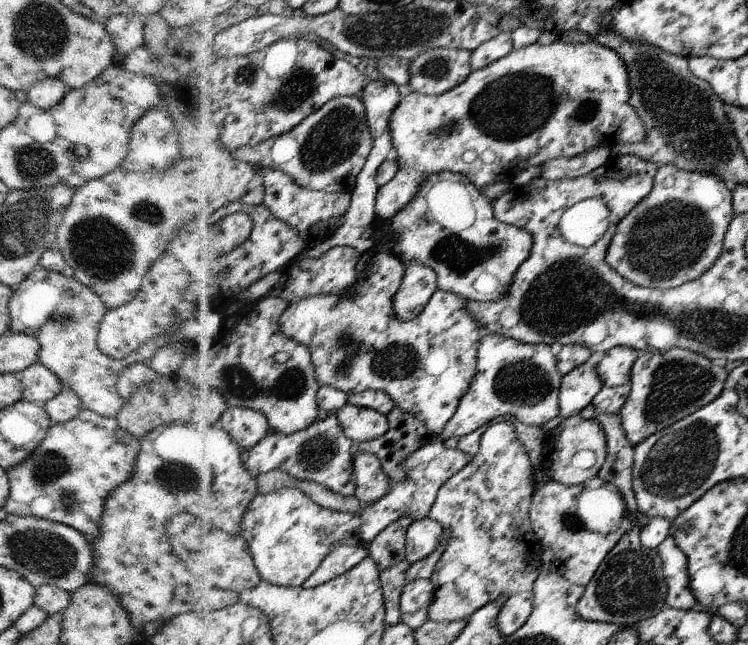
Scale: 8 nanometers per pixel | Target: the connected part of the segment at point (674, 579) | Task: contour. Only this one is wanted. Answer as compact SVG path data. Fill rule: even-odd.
M670 537L659 547L659 556L663 562L663 576L667 582L667 605L674 609L688 611L697 600L691 592L690 569L687 556L678 546L676 539Z

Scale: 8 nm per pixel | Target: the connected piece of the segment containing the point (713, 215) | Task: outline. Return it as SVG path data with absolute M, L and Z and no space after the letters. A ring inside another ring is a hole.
M674 164L659 165L659 170L655 175L655 189L643 202L640 202L619 224L618 230L611 242L612 250L608 250L608 265L626 278L634 285L642 287L662 288L663 290L672 290L673 287L683 286L686 282L693 282L702 277L722 256L723 239L732 222L732 192L726 188L724 180L703 171L688 171L680 169Z

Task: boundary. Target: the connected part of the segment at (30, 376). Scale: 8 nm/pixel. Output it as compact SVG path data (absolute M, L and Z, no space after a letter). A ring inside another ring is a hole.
M39 361L19 374L23 399L38 404L49 402L62 389L61 381Z

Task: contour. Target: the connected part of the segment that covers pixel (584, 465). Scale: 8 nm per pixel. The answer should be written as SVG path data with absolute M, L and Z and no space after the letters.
M580 415L563 419L556 428L547 432L543 436L541 449L541 468L549 473L552 481L562 485L582 485L592 478L597 477L599 471L603 469L607 457L607 436L598 420L584 420Z

